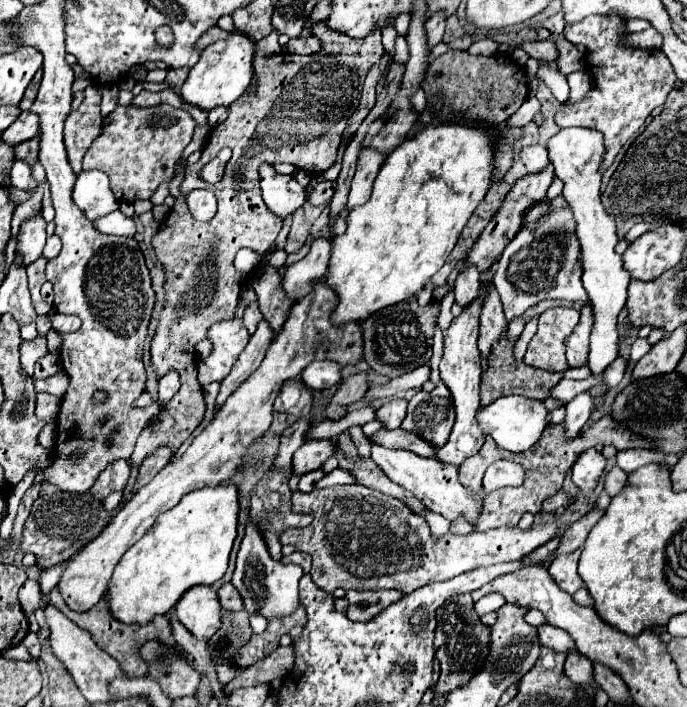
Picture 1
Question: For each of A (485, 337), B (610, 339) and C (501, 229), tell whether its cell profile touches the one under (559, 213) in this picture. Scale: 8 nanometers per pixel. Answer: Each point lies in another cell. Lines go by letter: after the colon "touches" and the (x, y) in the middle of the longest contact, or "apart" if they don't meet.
A: touches (501, 302)
B: touches (578, 246)
C: touches (508, 243)

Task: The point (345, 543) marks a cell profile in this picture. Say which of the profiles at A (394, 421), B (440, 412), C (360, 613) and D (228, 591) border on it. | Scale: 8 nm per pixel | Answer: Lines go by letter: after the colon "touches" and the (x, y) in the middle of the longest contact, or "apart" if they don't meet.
A: apart
B: apart
C: touches (377, 589)
D: apart

